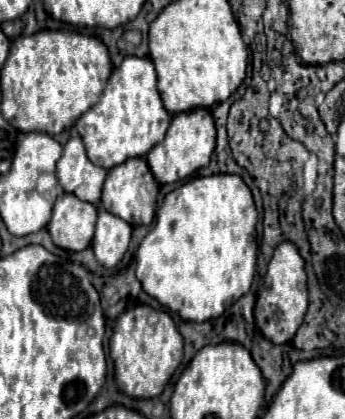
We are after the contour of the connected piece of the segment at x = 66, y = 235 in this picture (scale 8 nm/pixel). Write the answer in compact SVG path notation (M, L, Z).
M63 193L53 205L53 217L47 225L51 239L65 251L83 251L91 245L97 221L97 205L81 201L73 193Z

